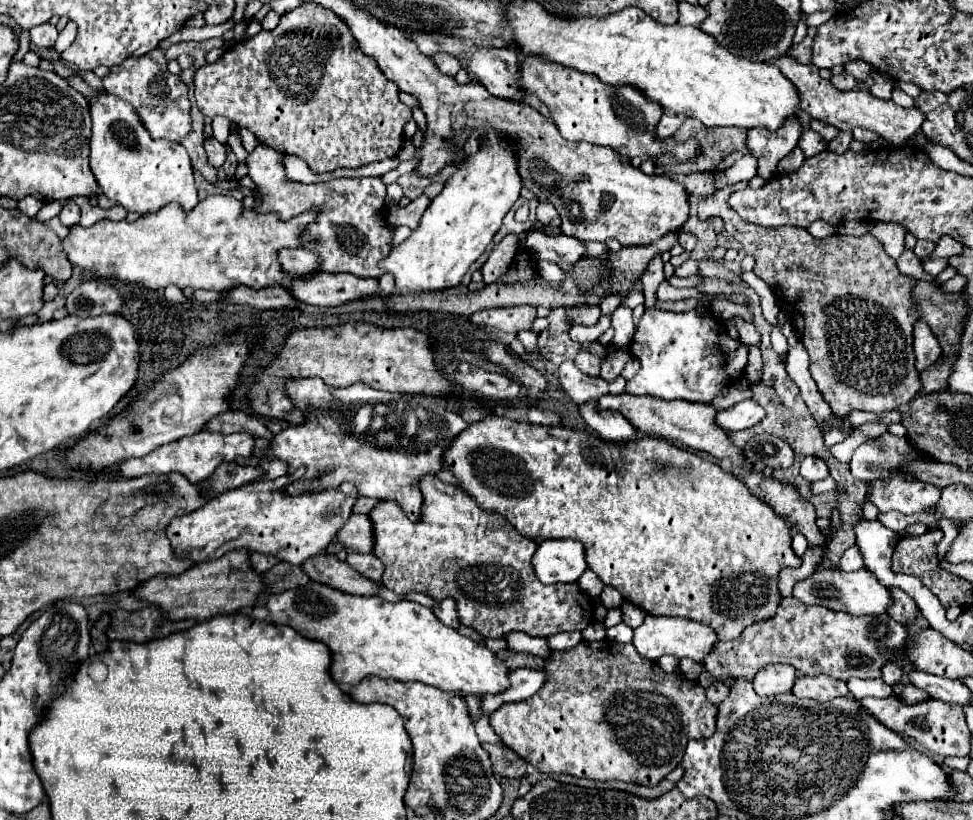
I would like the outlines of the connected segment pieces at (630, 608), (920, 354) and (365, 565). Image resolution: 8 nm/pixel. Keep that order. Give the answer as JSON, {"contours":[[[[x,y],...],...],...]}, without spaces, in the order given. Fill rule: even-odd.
{"contours":[[[[624,601],[620,609],[623,614],[623,622],[630,626],[632,629],[640,626],[642,624],[642,620],[644,620],[644,616],[646,616],[646,612],[644,612],[640,607],[628,601]]],[[[918,322],[918,326],[914,328],[914,352],[916,352],[916,370],[918,372],[926,370],[934,362],[938,362],[938,358],[942,358],[942,348],[928,324]]],[[[348,554],[346,560],[354,570],[358,570],[362,576],[380,582],[382,580],[382,572],[384,572],[384,564],[374,556],[374,554]]]]}

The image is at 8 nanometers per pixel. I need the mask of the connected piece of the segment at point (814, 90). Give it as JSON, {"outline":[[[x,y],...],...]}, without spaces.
{"outline":[[[780,56],[778,60],[770,60],[772,66],[780,68],[780,72],[794,84],[794,88],[798,90],[798,96],[800,96],[800,110],[808,112],[812,118],[818,118],[818,120],[826,120],[828,124],[834,124],[838,130],[844,130],[844,132],[850,132],[852,128],[860,126],[860,128],[866,128],[866,130],[874,131],[883,138],[888,140],[891,147],[904,146],[906,140],[910,136],[914,136],[920,126],[922,126],[922,112],[916,110],[916,108],[902,108],[902,106],[896,106],[892,100],[880,100],[880,98],[874,98],[872,94],[868,94],[866,90],[850,90],[850,92],[838,92],[834,90],[834,86],[820,78],[818,76],[818,68],[814,66],[804,66],[804,64],[798,64],[792,56]]]}

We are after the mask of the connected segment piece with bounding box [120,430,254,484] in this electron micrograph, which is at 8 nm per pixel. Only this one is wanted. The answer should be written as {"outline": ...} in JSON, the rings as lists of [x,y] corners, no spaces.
{"outline":[[[202,430],[194,436],[186,436],[180,438],[176,442],[158,446],[156,450],[152,450],[150,454],[146,454],[144,458],[128,458],[126,462],[122,462],[120,470],[126,478],[138,478],[142,474],[170,474],[170,472],[180,472],[184,474],[192,484],[208,478],[214,474],[214,470],[222,464],[222,462],[232,462],[238,456],[248,458],[254,450],[254,438],[246,432],[236,432],[236,434],[220,434],[220,432],[208,432]]]}

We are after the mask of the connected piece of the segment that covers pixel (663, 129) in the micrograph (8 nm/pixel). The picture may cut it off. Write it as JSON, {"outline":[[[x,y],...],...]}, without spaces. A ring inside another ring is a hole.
{"outline":[[[664,114],[662,118],[660,118],[660,124],[658,124],[658,130],[656,130],[656,134],[660,136],[660,138],[668,138],[668,136],[672,136],[678,128],[682,126],[682,118],[678,118],[678,116],[670,116],[670,114]]]}

